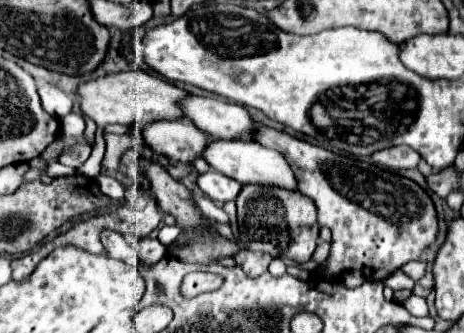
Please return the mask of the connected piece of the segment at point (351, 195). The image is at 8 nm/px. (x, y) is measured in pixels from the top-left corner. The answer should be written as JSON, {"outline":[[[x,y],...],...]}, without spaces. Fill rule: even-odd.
{"outline":[[[262,126],[256,132],[256,140],[262,146],[278,150],[288,160],[298,176],[298,190],[312,198],[318,208],[318,224],[332,230],[330,256],[320,272],[324,278],[336,280],[340,276],[338,272],[358,270],[366,280],[386,280],[406,262],[418,260],[436,242],[436,206],[430,194],[414,180],[368,162],[338,156],[282,130]]]}

